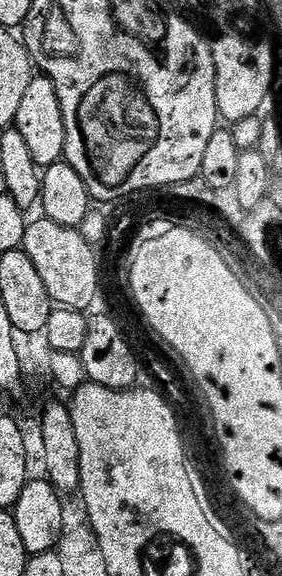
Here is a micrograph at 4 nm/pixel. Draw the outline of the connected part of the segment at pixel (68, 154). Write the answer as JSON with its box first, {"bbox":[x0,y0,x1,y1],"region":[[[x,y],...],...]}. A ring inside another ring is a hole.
{"bbox":[63,69,162,175],"region":[[[132,69],[128,71],[128,75],[100,75],[98,81],[94,81],[94,85],[80,97],[72,119],[64,119],[63,160],[72,170],[76,173],[82,171],[83,175],[90,165],[98,165],[108,145],[112,145],[114,141],[118,141],[128,133],[130,133],[130,169],[140,169],[140,165],[154,153],[154,149],[158,151],[158,143],[162,137],[162,121],[148,95],[148,87],[142,81],[140,73],[132,73]]]}

